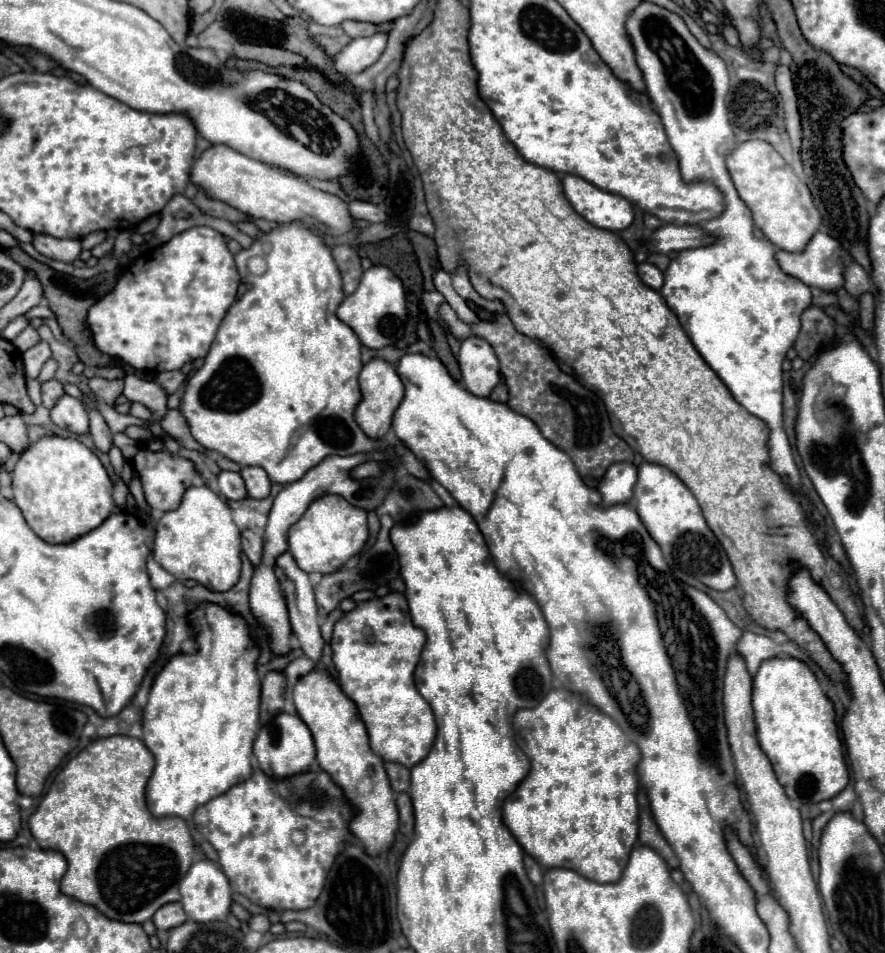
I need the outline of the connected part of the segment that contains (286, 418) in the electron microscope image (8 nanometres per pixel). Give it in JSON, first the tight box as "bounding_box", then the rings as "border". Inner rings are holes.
{"bounding_box":[180,220,382,484],"border":[[[294,220],[288,224],[280,224],[276,228],[272,228],[266,234],[260,234],[254,244],[242,252],[236,254],[236,266],[238,272],[242,276],[242,282],[246,284],[246,292],[242,294],[242,298],[238,298],[226,312],[216,340],[212,344],[212,350],[208,352],[208,356],[204,358],[204,366],[186,380],[186,390],[182,394],[182,402],[180,402],[180,412],[188,422],[190,434],[196,442],[200,442],[204,448],[208,450],[216,450],[222,456],[242,464],[242,466],[260,466],[266,470],[268,478],[272,482],[278,484],[290,484],[300,480],[310,468],[314,468],[318,462],[322,462],[322,458],[330,456],[330,454],[338,454],[338,456],[350,456],[350,454],[358,454],[358,452],[374,452],[374,450],[382,450],[382,446],[368,438],[362,428],[356,424],[354,420],[354,408],[360,402],[360,390],[358,390],[358,374],[362,370],[362,360],[360,360],[360,340],[358,336],[352,332],[350,326],[346,326],[344,322],[338,320],[336,316],[336,308],[340,306],[340,302],[344,300],[344,290],[342,290],[342,276],[340,270],[336,268],[336,262],[332,258],[332,250],[326,246],[324,238],[314,234],[308,224],[304,224],[302,220]],[[252,256],[262,256],[266,260],[266,272],[260,276],[254,276],[248,272],[246,262]]]}

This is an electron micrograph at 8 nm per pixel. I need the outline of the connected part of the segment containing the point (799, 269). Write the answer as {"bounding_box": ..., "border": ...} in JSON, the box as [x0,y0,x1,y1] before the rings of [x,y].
{"bounding_box":[776,232,852,292],"border":[[[816,232],[802,252],[778,250],[776,260],[786,274],[802,280],[806,286],[816,286],[816,288],[822,288],[826,292],[834,292],[836,288],[840,288],[844,284],[842,270],[844,270],[844,266],[848,266],[852,262],[852,258],[844,252],[844,248],[840,248],[840,242],[824,232]]]}

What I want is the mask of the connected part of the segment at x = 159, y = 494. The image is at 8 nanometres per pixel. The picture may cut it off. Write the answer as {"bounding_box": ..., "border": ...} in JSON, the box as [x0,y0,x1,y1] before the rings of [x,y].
{"bounding_box":[132,448,196,512],"border":[[[140,448],[132,460],[132,466],[142,480],[148,506],[154,510],[160,510],[160,512],[174,510],[180,504],[182,494],[186,492],[186,488],[192,486],[192,478],[196,474],[194,464],[190,460],[184,460],[180,456],[172,456],[166,450],[164,452],[148,452],[146,448]]]}

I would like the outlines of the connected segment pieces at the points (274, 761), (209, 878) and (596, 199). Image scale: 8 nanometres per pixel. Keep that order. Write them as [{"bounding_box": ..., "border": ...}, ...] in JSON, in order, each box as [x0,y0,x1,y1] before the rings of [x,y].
[{"bounding_box":[254,712,316,778],"border":[[[280,712],[268,724],[260,726],[260,732],[258,732],[256,740],[254,740],[254,756],[258,758],[260,768],[266,774],[286,778],[286,776],[292,776],[292,774],[308,770],[314,764],[316,748],[314,748],[312,734],[310,734],[308,726],[300,720],[300,716]]]},{"bounding_box":[180,860,232,922],"border":[[[198,860],[192,864],[180,882],[180,894],[188,918],[196,922],[224,920],[230,912],[232,896],[228,878],[220,866],[210,860]]]},{"bounding_box":[562,174,634,232],"border":[[[566,174],[562,178],[562,186],[574,210],[590,224],[614,232],[624,230],[632,224],[634,210],[626,198],[600,190],[584,178],[572,174]]]}]

